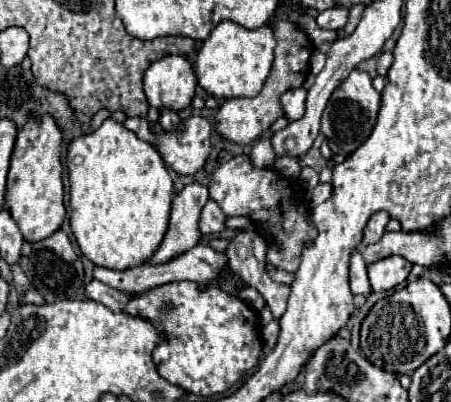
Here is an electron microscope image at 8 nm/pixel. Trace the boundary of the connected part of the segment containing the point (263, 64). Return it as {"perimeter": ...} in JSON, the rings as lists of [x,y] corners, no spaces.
{"perimeter":[[[223,21],[211,31],[211,35],[201,43],[197,51],[195,59],[197,83],[217,99],[255,97],[259,95],[271,71],[273,49],[275,49],[275,37],[269,25],[251,31],[233,21]]]}

